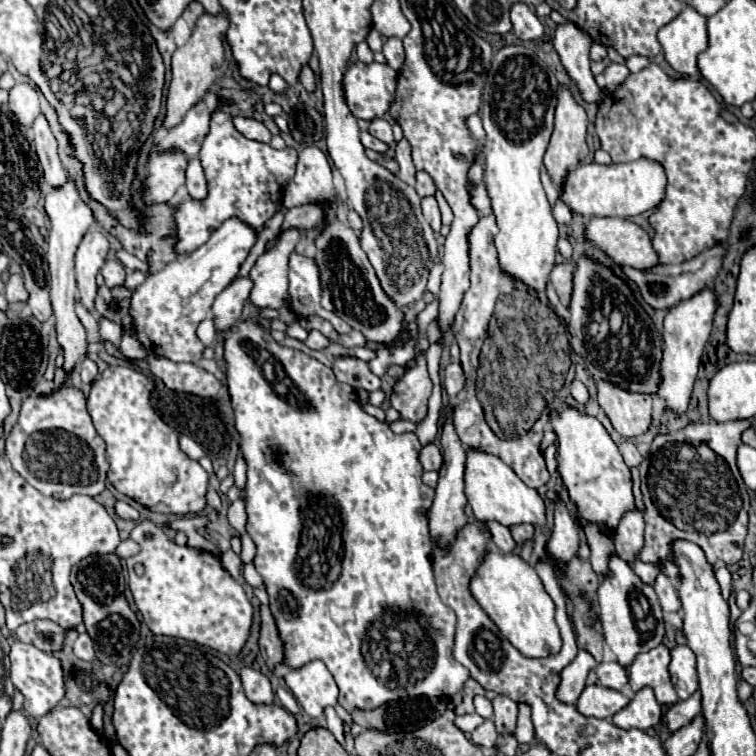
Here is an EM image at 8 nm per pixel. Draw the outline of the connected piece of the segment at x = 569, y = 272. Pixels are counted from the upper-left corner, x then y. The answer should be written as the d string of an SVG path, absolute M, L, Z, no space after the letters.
M561 263L555 265L551 271L551 283L559 295L559 301L567 307L569 305L569 295L571 295L571 287L573 287L573 265L569 263Z

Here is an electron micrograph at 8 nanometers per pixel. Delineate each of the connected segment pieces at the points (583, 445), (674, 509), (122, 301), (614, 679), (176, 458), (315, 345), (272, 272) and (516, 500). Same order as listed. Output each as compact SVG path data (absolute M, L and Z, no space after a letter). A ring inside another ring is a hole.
M563 407L563 413L555 411L551 415L551 423L553 429L557 433L557 463L559 463L559 475L569 491L569 497L577 503L579 507L579 515L597 525L599 529L603 529L605 533L613 535L615 527L619 525L619 519L627 513L635 509L635 497L633 497L633 481L631 481L631 473L629 467L623 463L623 457L617 449L617 445L613 443L613 439L609 437L609 433L605 431L605 427L595 419L589 417L585 413L579 413L575 407Z
M751 421L689 423L679 433L657 435L653 439L649 457L639 467L641 491L647 507L645 545L639 553L641 561L673 561L673 539L697 543L711 565L731 565L741 559L747 535L749 495L735 465L735 453L741 445L741 431L747 427L751 427Z
M101 285L95 299L95 309L101 317L107 317L115 323L131 327L129 299L131 299L131 291L125 285L113 287L113 289L109 289L107 285Z
M599 663L595 673L603 687L621 691L627 685L627 669L621 663Z
M109 365L87 395L87 411L93 419L97 433L107 443L111 485L141 503L143 507L157 513L199 513L205 509L205 493L209 475L199 465L199 461L189 459L179 446L180 433L165 423L150 405L151 391L155 383L133 367L113 367ZM157 423L157 425L155 425ZM175 471L175 479L173 479ZM189 477L189 479L179 479Z
M311 331L309 337L307 337L307 341L305 341L305 345L309 349L325 349L329 345L329 339L321 331Z
M289 227L279 233L275 247L267 249L253 265L249 277L253 291L249 301L259 307L279 309L287 303L287 271L289 257L299 243L299 229Z
M467 449L465 495L479 521L499 521L501 525L507 525L507 527L521 525L521 523L545 525L545 521L547 521L545 519L545 501L541 499L537 489L527 487L515 475L515 471L495 455Z

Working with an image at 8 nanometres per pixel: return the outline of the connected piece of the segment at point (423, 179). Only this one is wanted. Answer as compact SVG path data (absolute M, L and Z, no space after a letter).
M419 171L419 173L417 173L417 185L415 185L415 189L417 189L417 193L419 193L421 197L433 197L435 191L437 191L433 179L431 179L425 171Z

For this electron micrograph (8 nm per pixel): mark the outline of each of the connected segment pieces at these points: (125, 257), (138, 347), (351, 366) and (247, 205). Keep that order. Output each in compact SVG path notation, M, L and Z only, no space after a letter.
M119 251L117 253L117 259L127 267L127 269L141 269L141 271L147 271L147 265L143 261L139 261L137 257L131 257L127 251Z
M125 333L125 335L121 337L119 351L123 353L123 357L127 357L127 359L130 360L145 359L148 355L148 352L143 349L143 345L137 341L137 337L131 335L131 333Z
M337 355L333 359L333 373L341 383L351 385L353 389L365 389L370 393L381 387L379 377L371 373L369 365L353 355Z
M225 111L213 113L211 131L201 145L199 157L207 175L209 195L203 201L191 199L177 205L177 253L191 253L201 247L211 237L211 229L217 229L229 217L239 217L259 233L265 221L279 209L281 191L295 175L297 163L297 151L291 147L277 151L267 143L245 139L239 131L235 131L233 117Z

